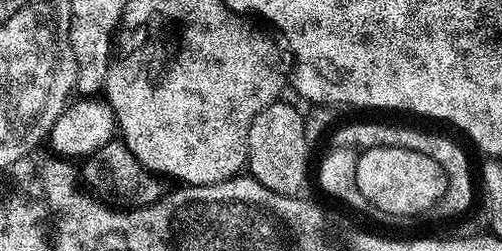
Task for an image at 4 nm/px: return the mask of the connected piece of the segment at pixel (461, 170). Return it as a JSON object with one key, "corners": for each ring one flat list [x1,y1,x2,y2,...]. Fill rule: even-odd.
{"corners":[[349,122,341,126,333,134,333,146,351,148,355,151,371,148,411,148,415,152,423,152,423,156,431,156,439,168,447,176,447,188,441,201,437,203,436,213,445,218,453,218,461,214,473,202,473,186,475,190,475,174,469,171,469,158,465,150,457,142,452,142,445,134,432,134,429,130,420,130,417,126,400,126,397,122]]}

